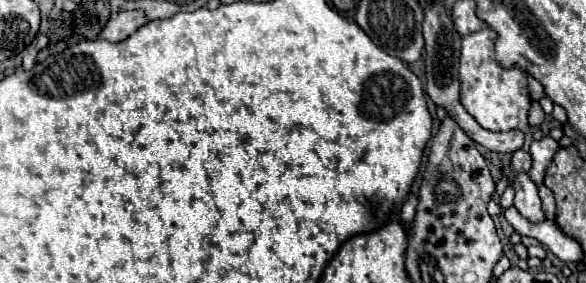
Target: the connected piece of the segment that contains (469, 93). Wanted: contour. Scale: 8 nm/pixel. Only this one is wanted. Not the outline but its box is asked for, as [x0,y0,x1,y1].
[460,27,530,131]

